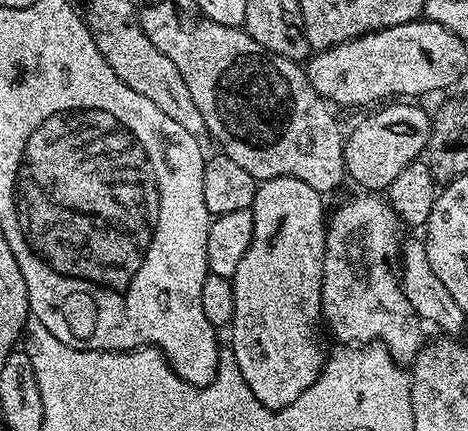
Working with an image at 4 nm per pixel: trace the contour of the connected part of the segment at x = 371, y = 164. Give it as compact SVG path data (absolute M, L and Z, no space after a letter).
M388 103L380 108L384 107L362 118L352 133L350 129L344 143L347 176L351 180L353 177L364 191L387 191L398 174L427 150L428 136L432 134L433 118L416 103Z

